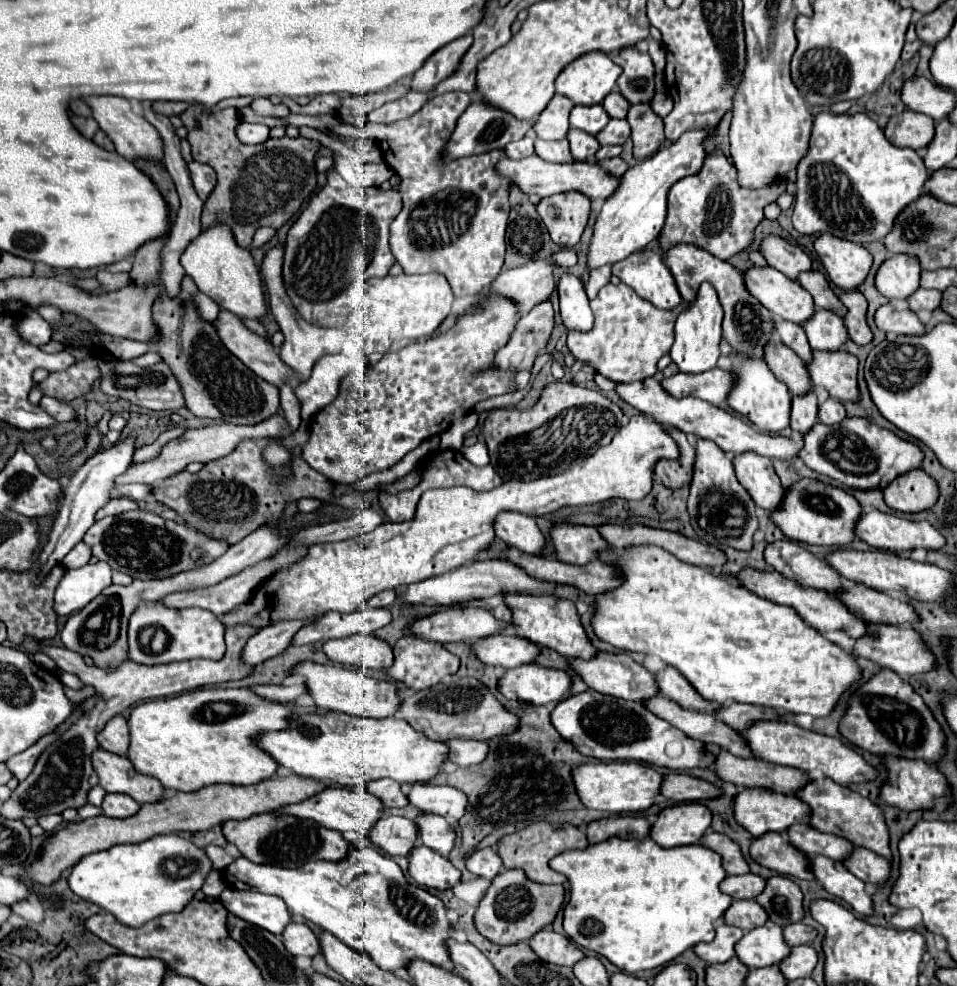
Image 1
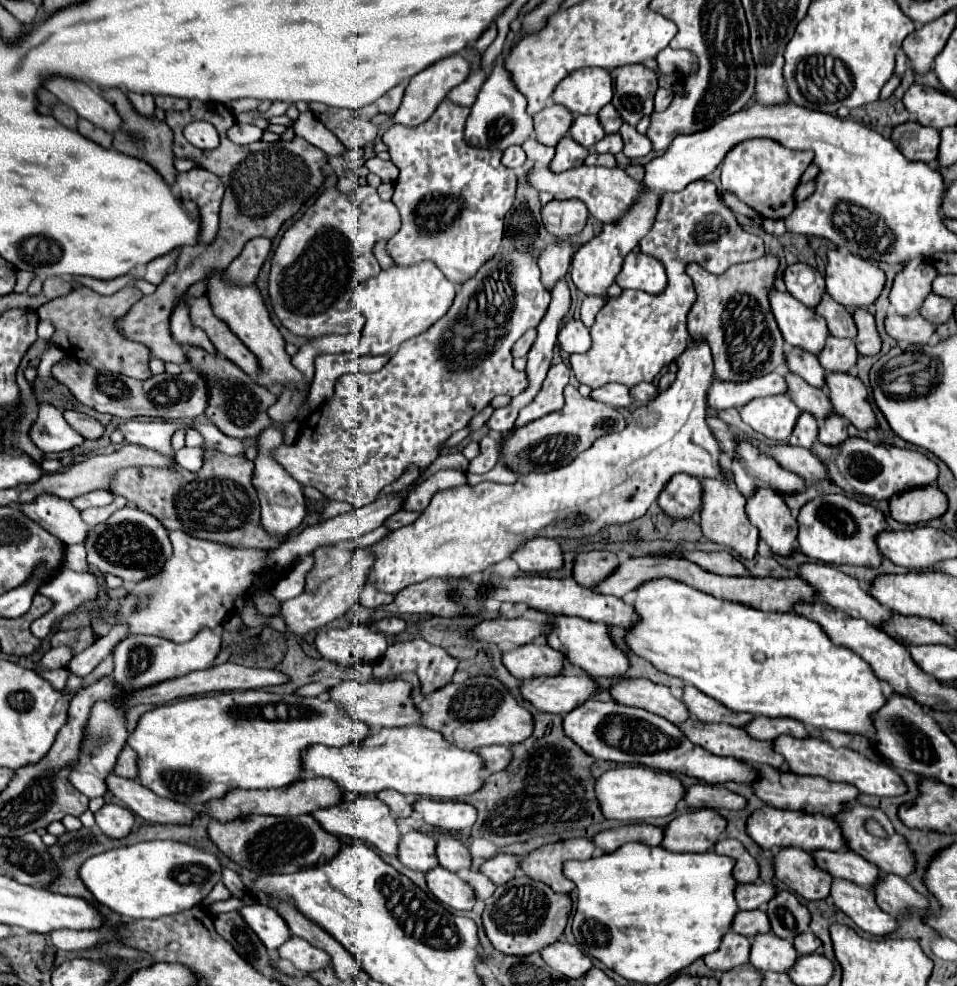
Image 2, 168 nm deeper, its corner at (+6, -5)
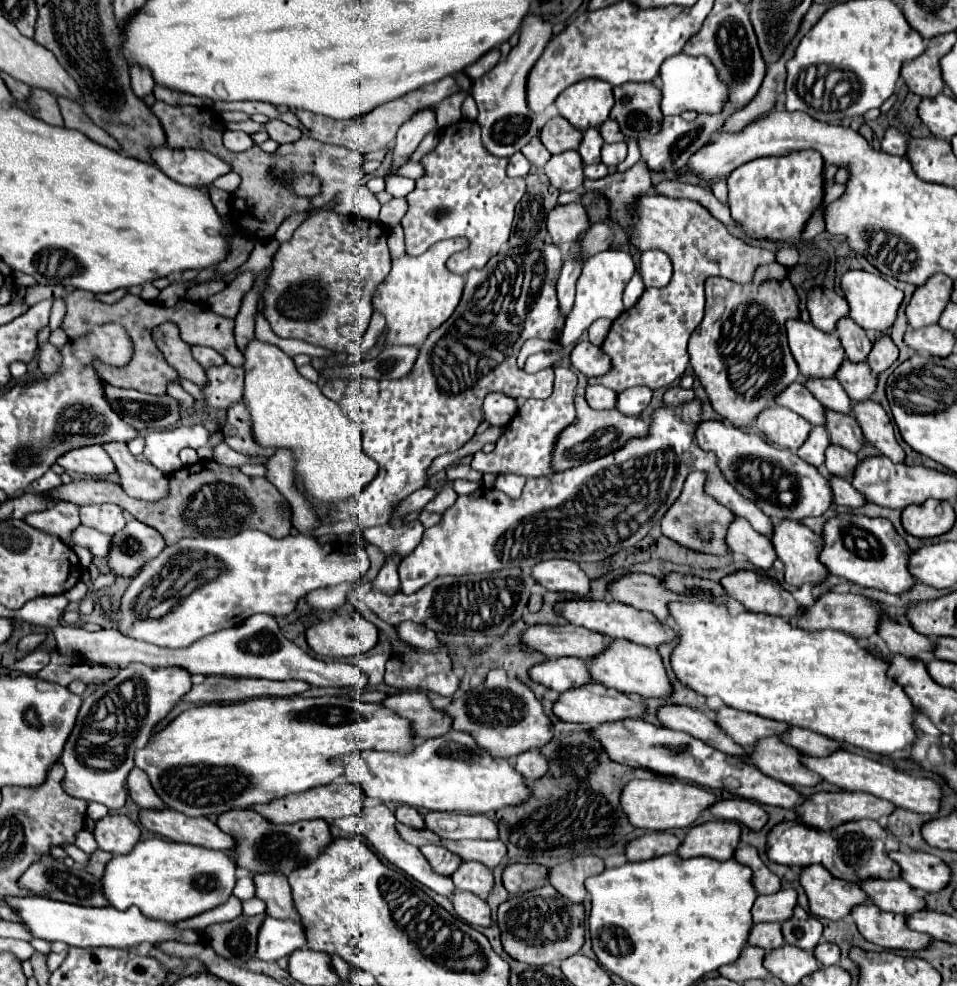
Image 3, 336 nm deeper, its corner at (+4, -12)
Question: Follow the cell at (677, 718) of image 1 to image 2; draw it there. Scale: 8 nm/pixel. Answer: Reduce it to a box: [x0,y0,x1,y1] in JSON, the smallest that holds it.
[679,717,785,767]

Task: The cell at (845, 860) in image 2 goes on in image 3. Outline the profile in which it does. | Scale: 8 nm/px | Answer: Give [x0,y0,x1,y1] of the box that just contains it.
[861,880,925,914]

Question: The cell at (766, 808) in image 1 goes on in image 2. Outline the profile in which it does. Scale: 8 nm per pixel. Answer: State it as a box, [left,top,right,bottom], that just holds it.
[747,805,845,851]

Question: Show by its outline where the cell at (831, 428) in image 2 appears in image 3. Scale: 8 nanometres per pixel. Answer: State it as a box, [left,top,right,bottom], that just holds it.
[825,444,857,480]

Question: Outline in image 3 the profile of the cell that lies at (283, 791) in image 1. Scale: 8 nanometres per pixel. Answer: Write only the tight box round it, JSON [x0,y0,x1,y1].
[253,782,365,824]

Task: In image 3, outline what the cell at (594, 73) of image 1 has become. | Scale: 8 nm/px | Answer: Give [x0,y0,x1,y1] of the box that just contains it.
[555,80,613,132]

